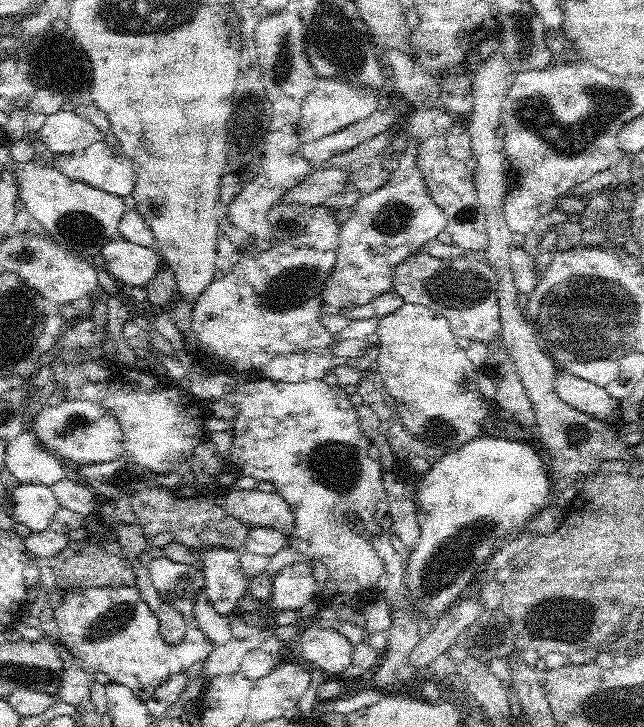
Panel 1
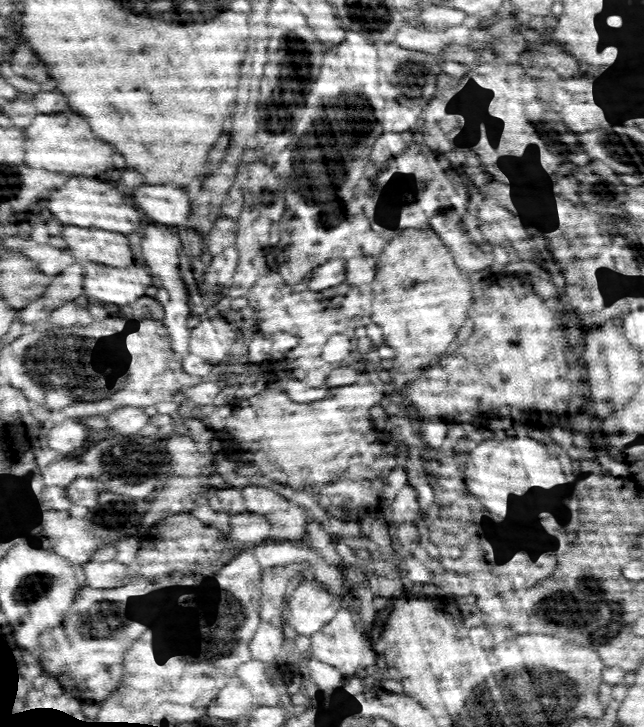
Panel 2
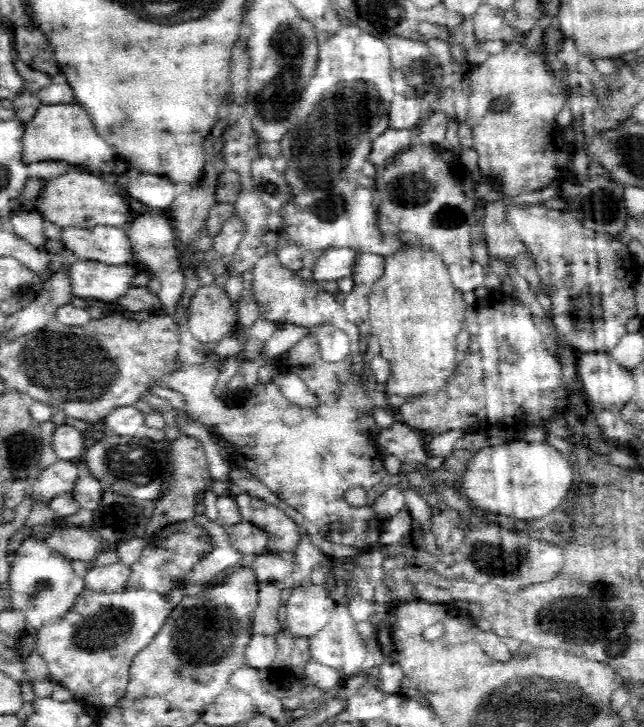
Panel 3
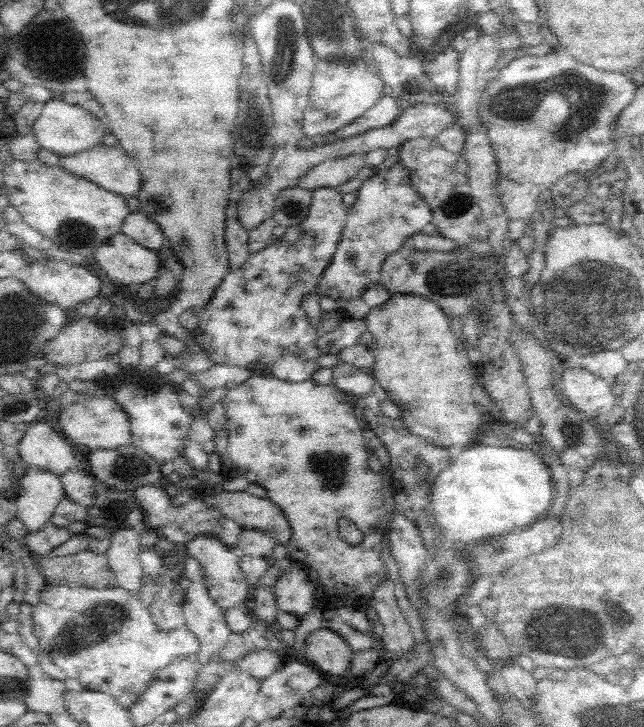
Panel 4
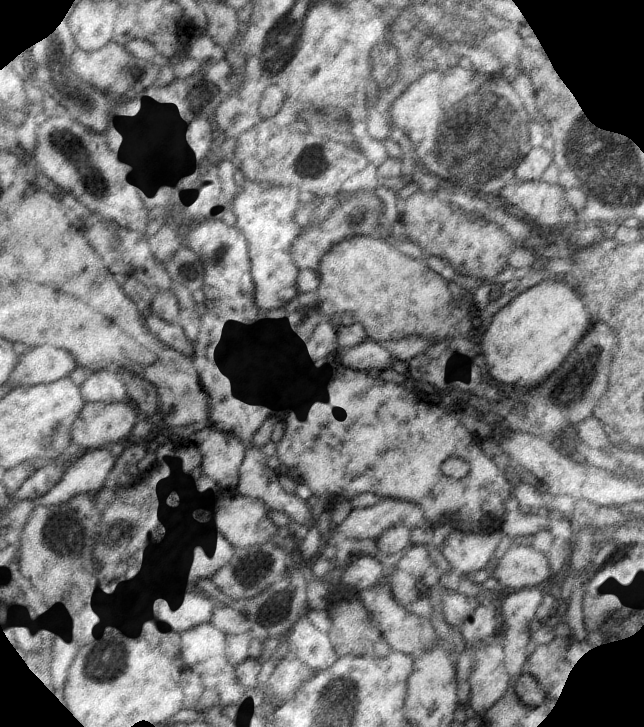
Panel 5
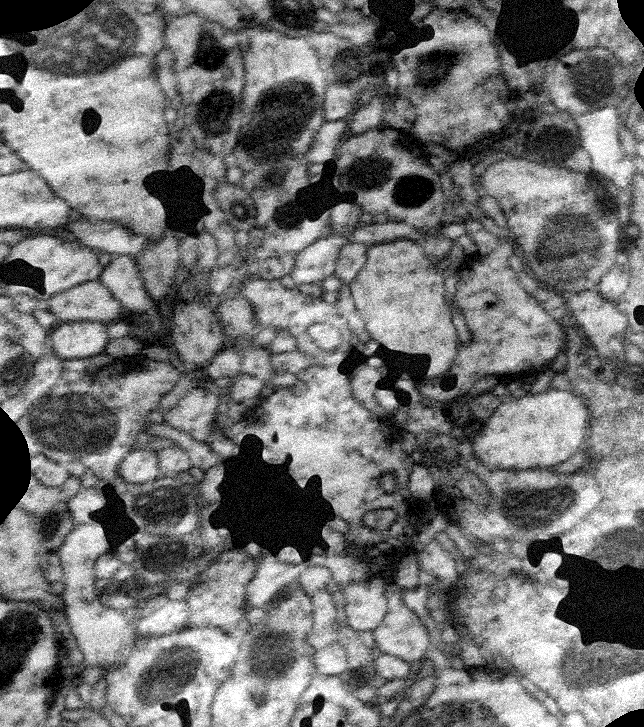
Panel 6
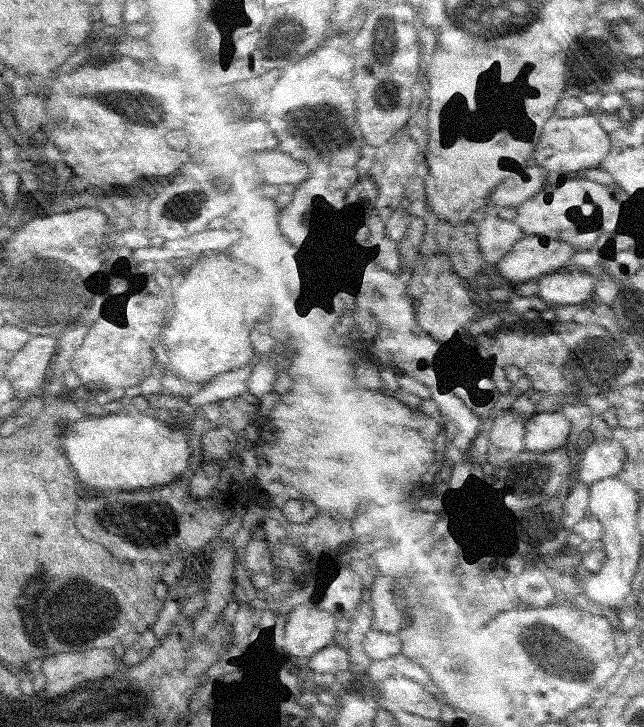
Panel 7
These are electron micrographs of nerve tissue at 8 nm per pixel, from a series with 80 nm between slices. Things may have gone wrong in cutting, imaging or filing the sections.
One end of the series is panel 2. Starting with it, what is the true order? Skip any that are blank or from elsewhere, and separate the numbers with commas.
2, 3, 6, 7, 5, 4, 1

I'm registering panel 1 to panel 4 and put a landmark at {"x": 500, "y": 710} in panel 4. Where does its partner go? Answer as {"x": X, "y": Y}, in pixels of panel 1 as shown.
{"x": 500, "y": 697}

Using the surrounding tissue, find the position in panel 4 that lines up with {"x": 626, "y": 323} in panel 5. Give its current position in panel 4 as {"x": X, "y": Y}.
{"x": 572, "y": 542}

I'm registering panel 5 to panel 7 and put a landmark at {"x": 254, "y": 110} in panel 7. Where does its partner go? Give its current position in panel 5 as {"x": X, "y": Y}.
{"x": 189, "y": 108}

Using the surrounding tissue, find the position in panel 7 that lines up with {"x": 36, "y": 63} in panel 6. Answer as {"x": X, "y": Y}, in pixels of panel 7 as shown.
{"x": 527, "y": 16}

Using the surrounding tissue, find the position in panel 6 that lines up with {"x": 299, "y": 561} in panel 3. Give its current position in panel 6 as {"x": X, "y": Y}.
{"x": 347, "y": 561}

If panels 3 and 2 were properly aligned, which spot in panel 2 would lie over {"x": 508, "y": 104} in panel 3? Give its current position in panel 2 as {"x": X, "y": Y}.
{"x": 500, "y": 109}

